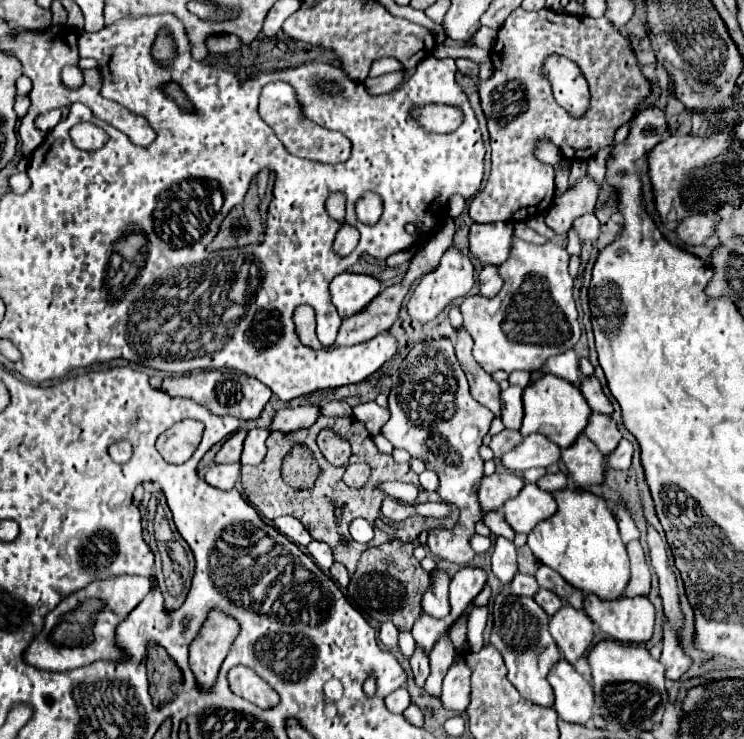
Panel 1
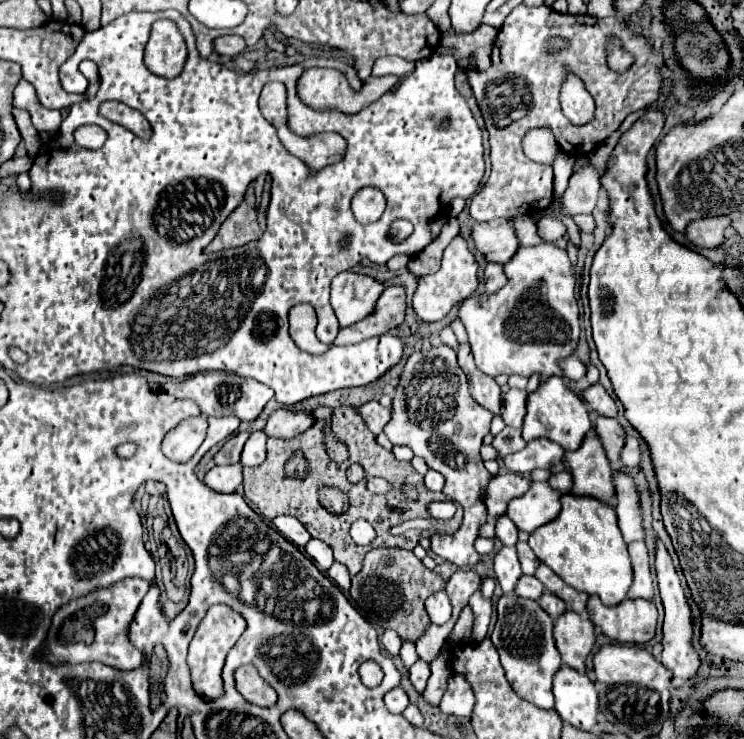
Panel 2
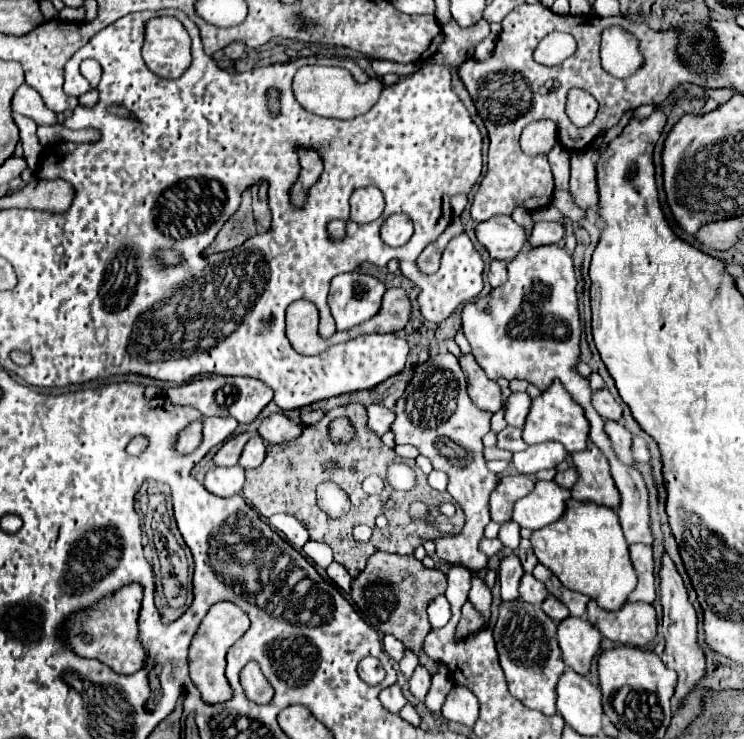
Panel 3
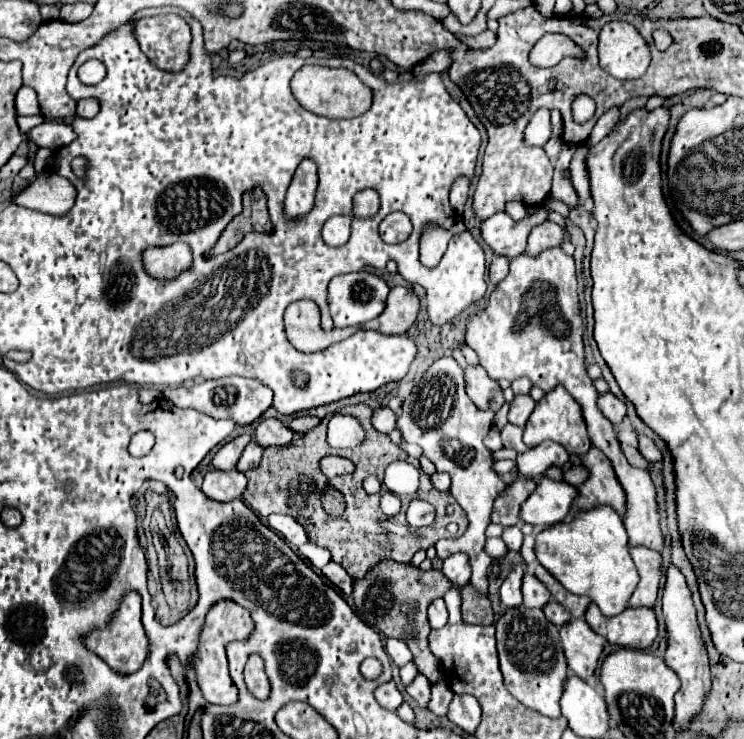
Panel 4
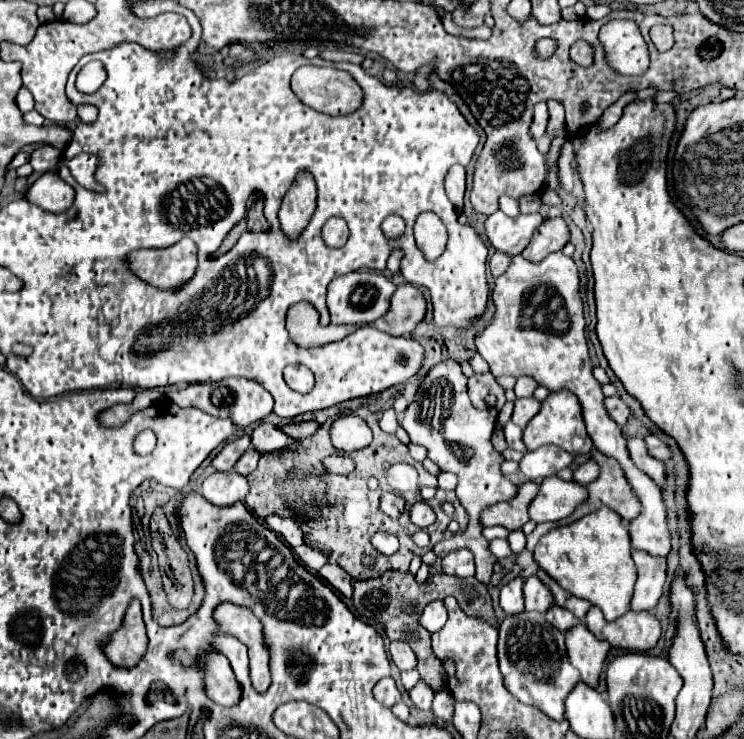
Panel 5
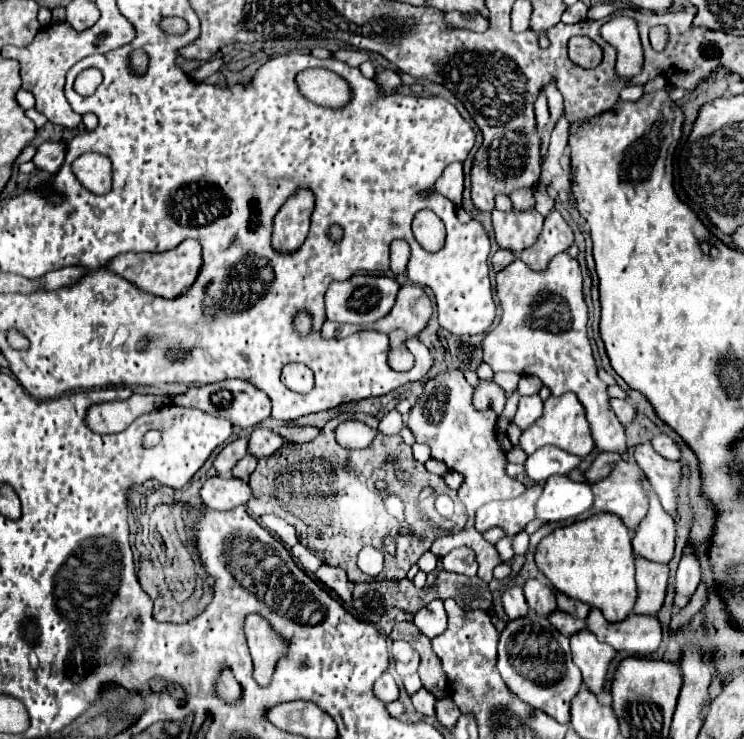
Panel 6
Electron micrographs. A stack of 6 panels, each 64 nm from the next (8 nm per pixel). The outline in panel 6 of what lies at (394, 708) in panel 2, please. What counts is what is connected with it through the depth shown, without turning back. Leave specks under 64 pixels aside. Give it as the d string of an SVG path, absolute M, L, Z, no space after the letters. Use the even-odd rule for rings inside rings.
M386 672L386 674L382 674L378 680L376 680L376 684L374 684L374 694L376 694L376 698L380 698L382 702L394 702L394 700L398 700L398 686L396 686L396 682L394 682L394 678Z

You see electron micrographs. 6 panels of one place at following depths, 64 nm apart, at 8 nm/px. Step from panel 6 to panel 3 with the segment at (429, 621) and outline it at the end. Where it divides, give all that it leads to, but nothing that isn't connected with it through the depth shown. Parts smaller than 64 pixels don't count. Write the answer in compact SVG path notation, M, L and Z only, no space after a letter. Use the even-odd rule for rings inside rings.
M438 596L436 600L432 600L432 604L428 606L428 616L430 616L430 624L432 628L440 628L450 620L450 608L448 608L448 600L444 596Z

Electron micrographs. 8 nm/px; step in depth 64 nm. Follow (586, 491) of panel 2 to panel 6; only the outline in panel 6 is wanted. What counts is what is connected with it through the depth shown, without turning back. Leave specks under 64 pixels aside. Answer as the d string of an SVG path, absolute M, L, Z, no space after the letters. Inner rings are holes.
M624 460L618 462L608 478L592 484L596 502L594 502L594 508L590 514L600 514L600 512L616 514L634 532L638 528L638 524L644 520L644 516L648 514L648 494L642 488L642 478L644 478L644 472L640 470L640 466L636 462L624 462Z

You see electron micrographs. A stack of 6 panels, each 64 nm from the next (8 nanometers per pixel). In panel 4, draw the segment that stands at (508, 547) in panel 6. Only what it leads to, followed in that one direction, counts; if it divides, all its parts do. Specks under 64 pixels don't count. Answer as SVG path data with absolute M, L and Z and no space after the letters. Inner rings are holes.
M488 538L486 540L486 552L492 556L492 558L502 558L508 554L508 548L504 544L502 538Z

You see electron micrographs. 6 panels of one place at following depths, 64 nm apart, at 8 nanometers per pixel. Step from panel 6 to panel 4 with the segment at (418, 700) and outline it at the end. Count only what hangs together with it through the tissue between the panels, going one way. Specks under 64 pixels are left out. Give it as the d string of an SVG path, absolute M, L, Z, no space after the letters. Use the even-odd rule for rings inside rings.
M418 674L416 680L406 688L406 692L418 702L418 706L422 706L422 708L428 706L428 702L430 702L430 684L424 676Z

